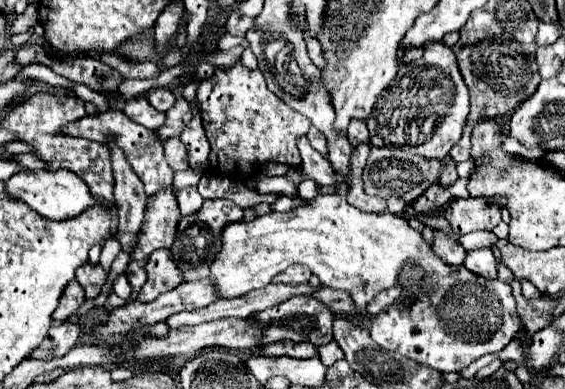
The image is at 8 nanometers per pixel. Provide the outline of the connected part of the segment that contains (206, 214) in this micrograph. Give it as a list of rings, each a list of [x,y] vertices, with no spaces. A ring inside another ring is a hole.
[[[225,199],[205,201],[197,215],[189,215],[179,221],[177,227],[179,243],[173,243],[171,251],[173,255],[177,255],[177,265],[183,271],[183,281],[197,281],[209,277],[209,259],[213,259],[213,255],[217,255],[217,251],[221,249],[221,227],[225,227],[225,223],[235,221],[237,221],[237,205]]]

